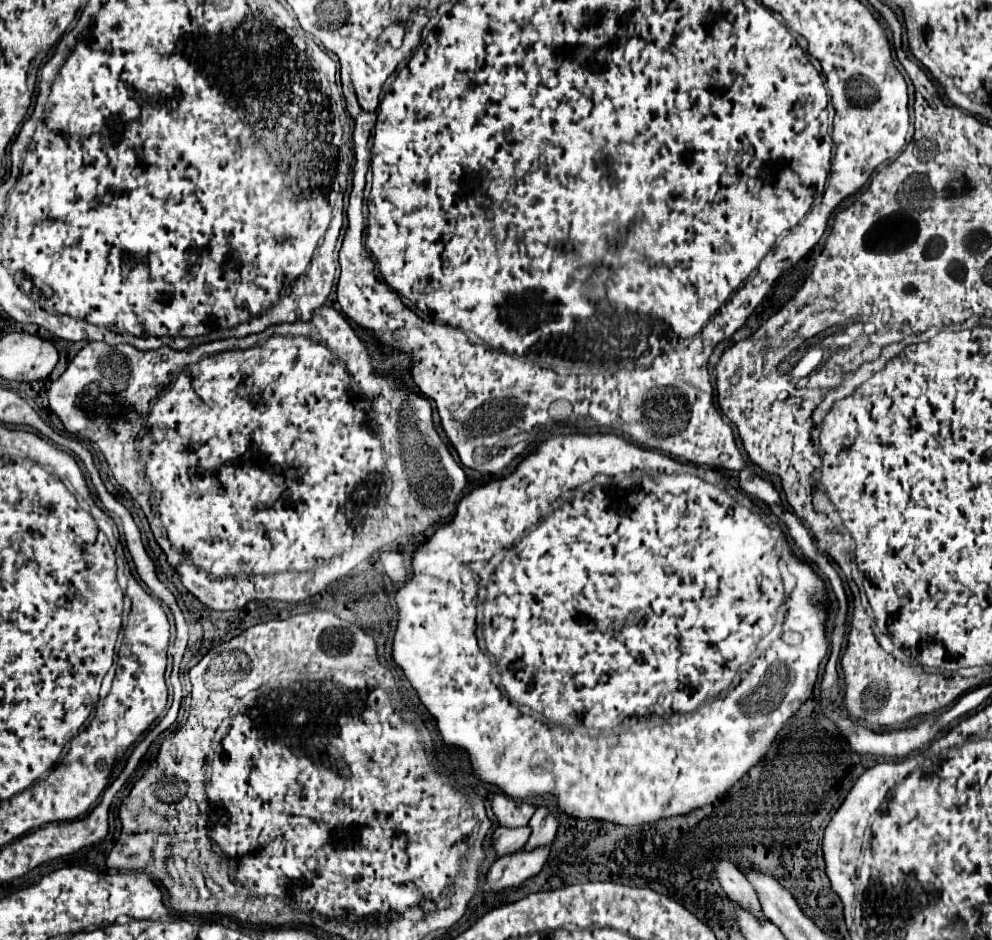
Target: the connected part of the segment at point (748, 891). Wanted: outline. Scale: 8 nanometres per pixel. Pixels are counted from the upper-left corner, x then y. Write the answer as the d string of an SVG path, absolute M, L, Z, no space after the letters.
M715 860L715 874L717 874L717 880L719 880L721 888L727 892L727 896L731 900L743 904L759 920L763 920L763 912L761 912L757 894L735 864L731 864L729 860Z

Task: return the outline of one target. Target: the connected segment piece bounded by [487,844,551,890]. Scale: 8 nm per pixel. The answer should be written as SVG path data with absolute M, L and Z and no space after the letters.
M551 844L533 848L533 850L519 850L503 858L497 858L487 874L487 882L491 890L519 886L527 878L539 874L545 860L549 858L549 852L551 852Z

